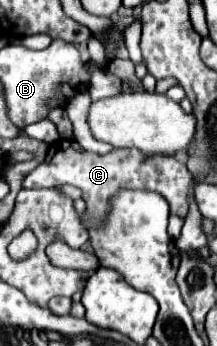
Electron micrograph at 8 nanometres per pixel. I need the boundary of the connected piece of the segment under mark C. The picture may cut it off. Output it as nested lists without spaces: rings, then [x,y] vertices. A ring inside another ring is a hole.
[[[61,139],[51,145],[47,151],[47,159],[35,167],[31,173],[25,175],[23,187],[25,189],[41,189],[41,187],[55,187],[55,185],[75,185],[83,191],[83,199],[87,203],[87,211],[93,211],[93,215],[101,215],[105,211],[105,203],[111,195],[115,195],[119,189],[149,189],[161,193],[171,213],[177,213],[185,217],[185,191],[189,191],[191,185],[191,173],[187,171],[185,163],[177,157],[169,155],[151,155],[147,157],[139,149],[113,149],[107,155],[97,155],[81,149],[77,141]]]

